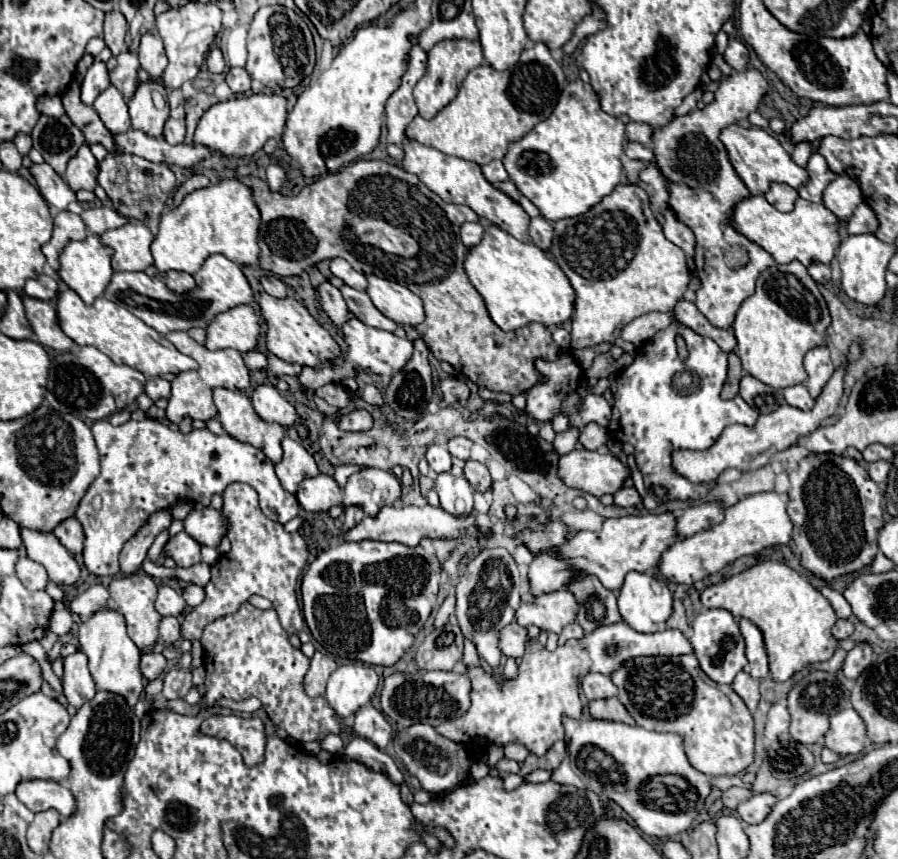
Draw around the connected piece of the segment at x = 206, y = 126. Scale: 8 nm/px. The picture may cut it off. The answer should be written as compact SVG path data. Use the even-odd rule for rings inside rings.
M252 94L218 102L200 118L194 142L212 146L224 156L252 156L266 144L266 140L282 136L286 114L286 98L280 94Z

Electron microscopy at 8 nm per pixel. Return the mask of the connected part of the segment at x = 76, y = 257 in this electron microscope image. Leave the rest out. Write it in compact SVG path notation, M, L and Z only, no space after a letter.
M90 234L80 242L70 242L62 250L58 276L84 300L84 304L92 304L110 282L110 258L110 248Z

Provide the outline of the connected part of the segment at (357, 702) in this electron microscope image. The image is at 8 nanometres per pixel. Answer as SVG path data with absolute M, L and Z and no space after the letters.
M360 662L338 666L326 686L326 700L340 718L352 716L376 692L378 674Z

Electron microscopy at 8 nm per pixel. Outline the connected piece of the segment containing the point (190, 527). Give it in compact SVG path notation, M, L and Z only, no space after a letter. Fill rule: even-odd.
M204 508L204 512L192 510L182 524L188 536L192 536L198 544L210 548L216 548L220 544L220 538L226 534L222 514L212 508Z

